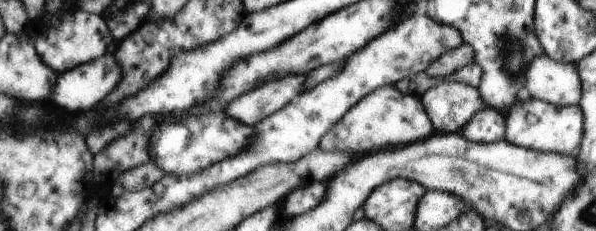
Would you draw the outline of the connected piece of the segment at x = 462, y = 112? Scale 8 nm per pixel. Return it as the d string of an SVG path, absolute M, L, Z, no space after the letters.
M446 82L427 89L420 97L426 113L435 129L441 133L460 133L460 129L468 123L476 113L488 107L483 101L478 89L465 82Z

